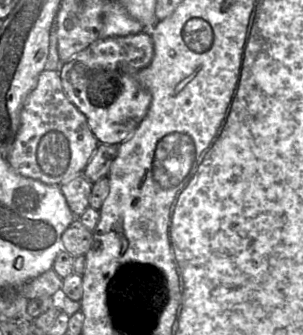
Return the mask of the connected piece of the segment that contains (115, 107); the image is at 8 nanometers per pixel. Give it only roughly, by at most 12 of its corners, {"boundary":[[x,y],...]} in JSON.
{"boundary":[[150,31],[98,39],[59,68],[99,143],[121,144],[151,93]]}

